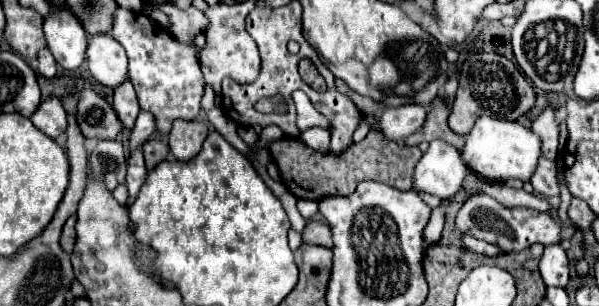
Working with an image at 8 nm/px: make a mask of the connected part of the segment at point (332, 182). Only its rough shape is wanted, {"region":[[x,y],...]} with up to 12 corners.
{"region":[[382,132],[344,152],[268,146],[296,198],[348,196],[364,180],[412,189],[420,148]]}

